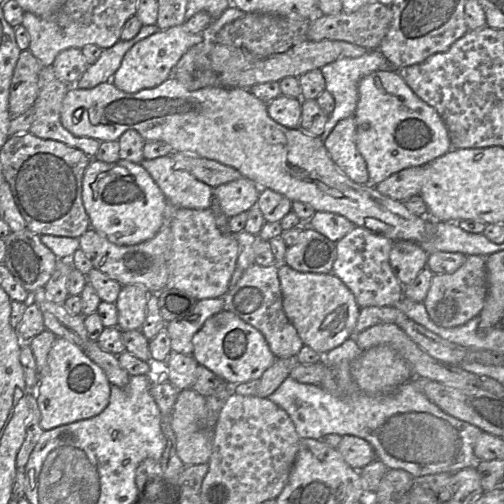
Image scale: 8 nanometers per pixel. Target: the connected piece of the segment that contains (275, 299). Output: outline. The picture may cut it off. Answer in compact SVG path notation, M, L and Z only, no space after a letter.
M254 263L243 271L239 281L233 287L229 287L222 299L224 301L223 310L233 312L247 324L259 330L277 359L295 358L303 347L304 344L296 328L283 310L278 266L275 264L264 267Z

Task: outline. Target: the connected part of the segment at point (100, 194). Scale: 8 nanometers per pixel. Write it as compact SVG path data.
M122 159L114 163L91 160L82 181L82 202L90 219L90 228L120 246L136 245L152 239L162 226L163 213L168 204L158 185L140 163Z

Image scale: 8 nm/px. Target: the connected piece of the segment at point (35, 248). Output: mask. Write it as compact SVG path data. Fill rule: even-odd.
M25 229L10 232L4 243L4 265L25 290L33 293L45 287L55 270L57 257L41 242L40 236Z

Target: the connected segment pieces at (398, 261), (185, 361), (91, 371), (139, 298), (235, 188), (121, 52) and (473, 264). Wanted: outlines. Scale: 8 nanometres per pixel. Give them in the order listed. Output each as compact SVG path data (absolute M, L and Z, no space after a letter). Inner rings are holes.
M395 241L389 253L389 264L399 282L406 286L425 268L427 256L418 243Z
M172 352L163 364L164 378L179 391L192 388L199 364L192 355Z
M56 338L48 353L47 365L39 376L36 397L41 412L40 425L44 431L94 417L109 403L111 383L105 372L82 348L66 338Z
M122 286L115 302L118 309L117 327L121 331L141 329L146 319L146 305L150 294L144 286Z
M241 177L213 188L213 197L223 215L230 218L256 206L261 189L252 180Z
M143 25L139 33L131 40L118 41L110 48L103 49L96 62L89 65L75 87L79 89L92 89L105 82L111 82L112 77L121 66L125 54L137 42L159 31L157 25Z
M467 255L464 263L454 272L433 274L431 285L423 301L431 320L445 328L457 327L478 316L487 295L485 257Z

